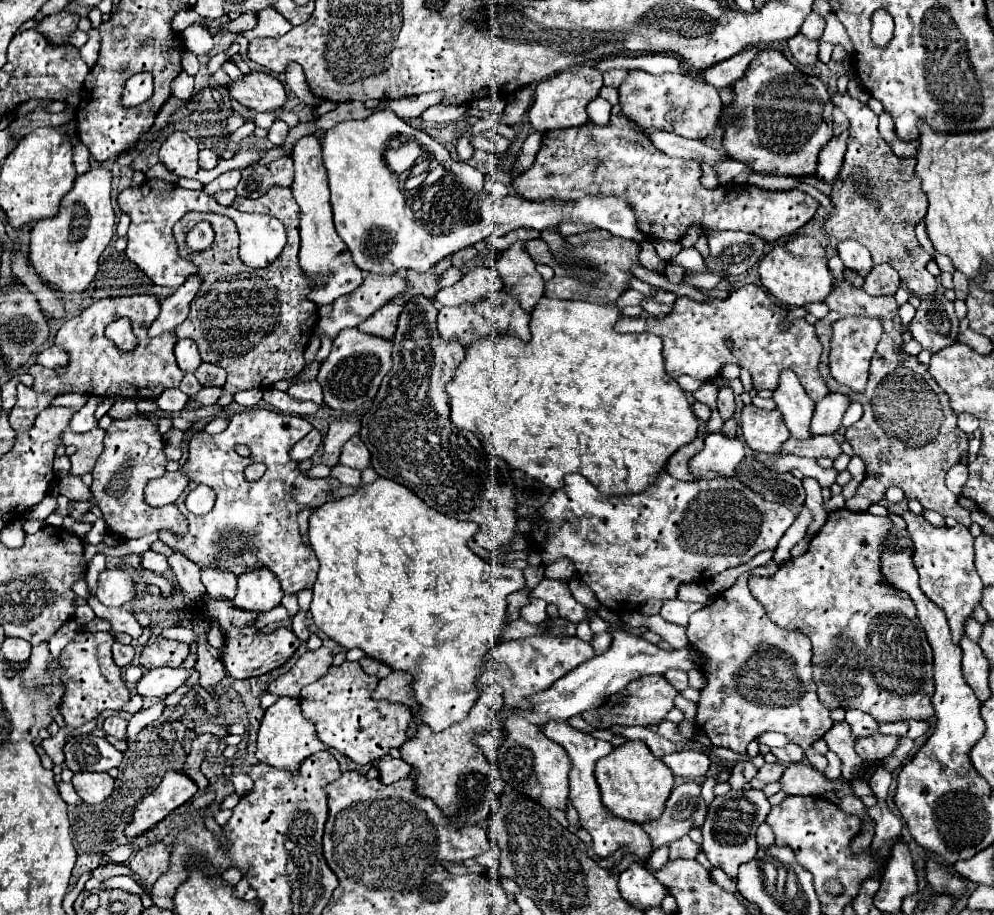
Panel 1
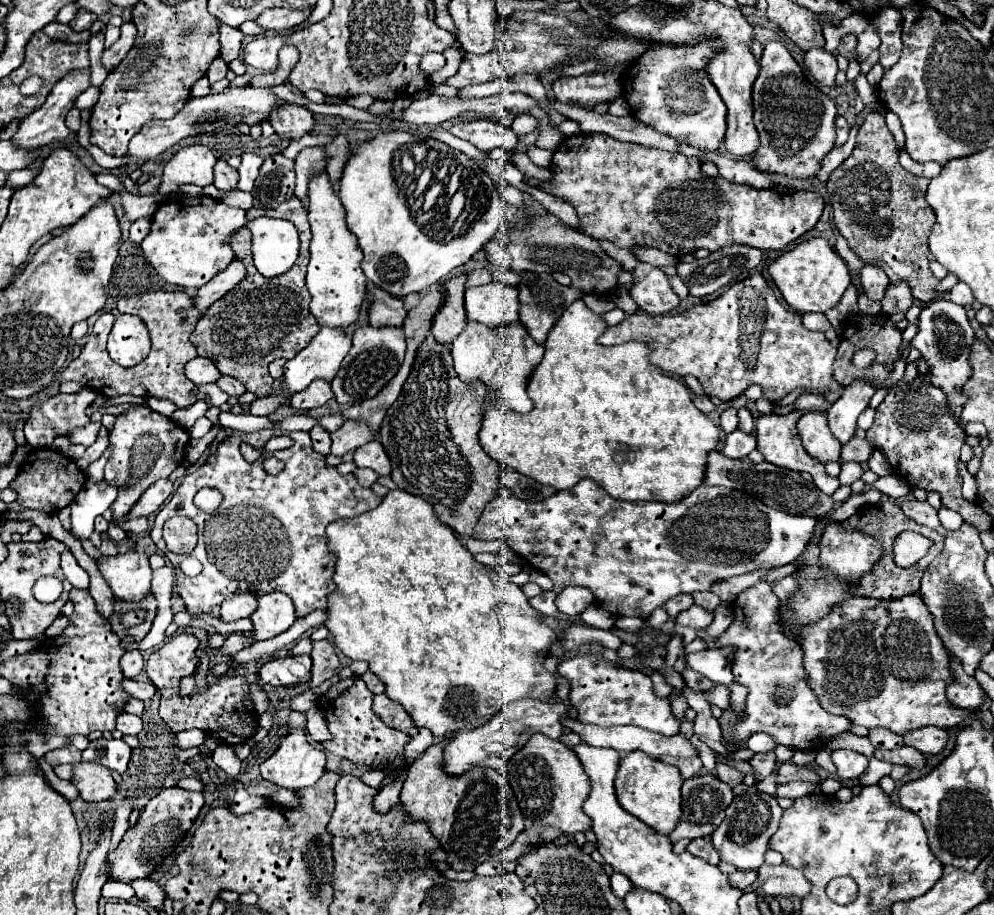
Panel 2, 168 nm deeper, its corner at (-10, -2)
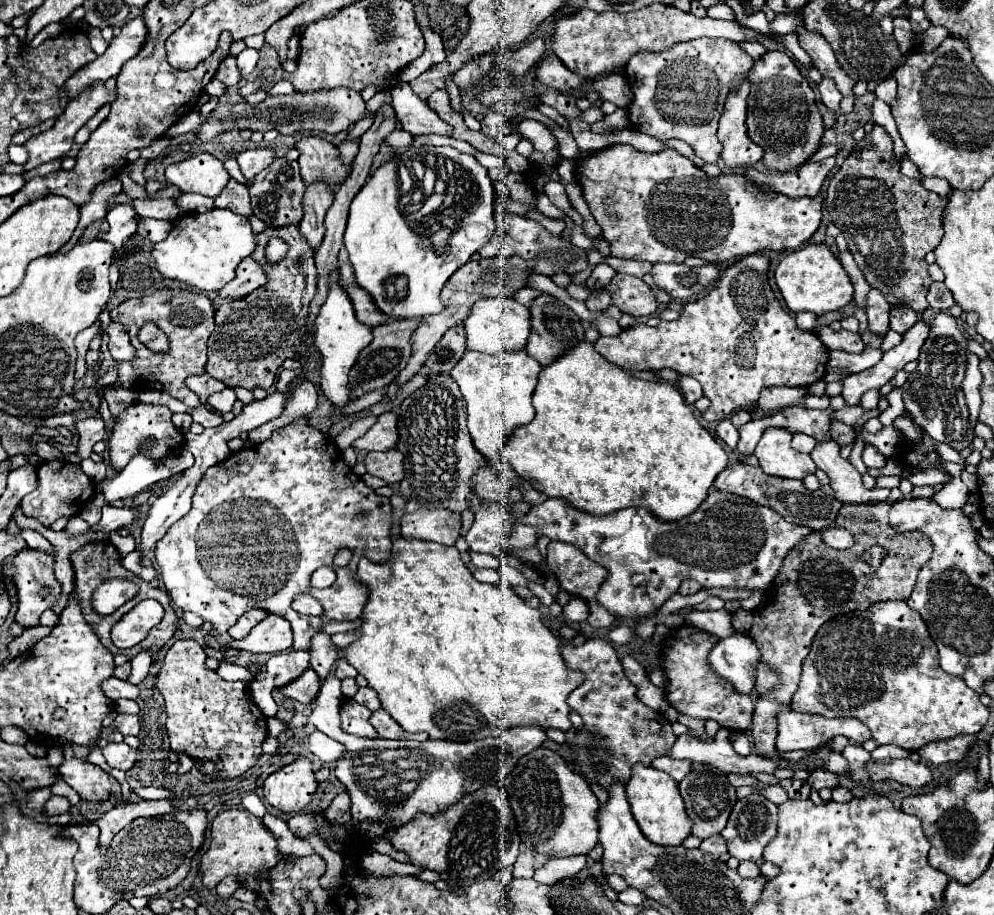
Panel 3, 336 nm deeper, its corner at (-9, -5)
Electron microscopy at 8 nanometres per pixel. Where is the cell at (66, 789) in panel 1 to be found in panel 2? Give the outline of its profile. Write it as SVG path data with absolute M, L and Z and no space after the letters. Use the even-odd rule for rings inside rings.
M44 757L38 759L39 767L43 773L45 773L48 783L52 785L52 789L56 789L60 795L64 795L68 801L74 801L76 797L80 797L80 791L74 787L72 781L64 781L60 779L54 772L54 769L48 765Z

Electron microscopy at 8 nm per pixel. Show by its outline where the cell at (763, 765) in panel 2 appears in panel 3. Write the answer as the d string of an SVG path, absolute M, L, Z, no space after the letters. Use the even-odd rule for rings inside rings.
M885 502L877 506L845 504L831 526L851 530L851 534L855 536L853 548L833 550L821 540L819 532L811 532L789 550L775 580L765 590L761 604L753 610L755 624L749 636L755 638L757 646L761 648L763 662L775 668L781 676L781 682L775 684L767 694L759 694L755 702L751 736L759 754L771 756L775 752L777 712L791 702L791 696L797 690L801 664L803 658L809 654L817 630L835 616L853 610L867 610L875 602L907 600L911 596L917 572L931 556L931 544L927 542L927 536L919 532L895 534L891 526L887 526L887 514L889 504ZM873 544L879 544L887 550L887 556L883 558L877 572L871 572L871 568L863 560L859 560L859 554L863 554Z

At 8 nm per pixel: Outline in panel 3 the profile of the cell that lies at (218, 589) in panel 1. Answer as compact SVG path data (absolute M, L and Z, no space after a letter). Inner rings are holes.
M249 610L247 614L243 614L243 618L239 618L239 622L229 630L231 638L235 640L241 640L245 638L261 620L265 620L269 614L265 610Z

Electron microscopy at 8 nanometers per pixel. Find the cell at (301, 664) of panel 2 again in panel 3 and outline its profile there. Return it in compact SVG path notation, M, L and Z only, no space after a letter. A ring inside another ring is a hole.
M305 670L303 676L299 676L295 682L291 682L291 686L283 686L281 694L289 700L297 700L301 704L311 704L317 694L319 694L319 676L315 674L315 670Z

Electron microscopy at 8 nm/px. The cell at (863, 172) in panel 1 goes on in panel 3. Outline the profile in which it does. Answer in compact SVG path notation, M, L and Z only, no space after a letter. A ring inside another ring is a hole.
M873 126L871 134L863 138L863 146L865 148L859 154L851 154L849 158L845 158L841 168L829 180L827 200L825 200L827 212L835 222L835 226L841 228L843 236L847 238L849 252L853 254L861 272L865 274L869 286L881 290L891 306L907 306L915 312L925 312L929 308L925 296L929 292L929 284L933 282L927 272L925 254L935 250L935 246L943 238L943 218L945 218L947 200L931 194L929 190L923 188L923 184L911 182L911 178L901 174L899 166L895 166L897 162L891 152L893 142L881 126ZM883 252L899 252L899 254L885 258Z

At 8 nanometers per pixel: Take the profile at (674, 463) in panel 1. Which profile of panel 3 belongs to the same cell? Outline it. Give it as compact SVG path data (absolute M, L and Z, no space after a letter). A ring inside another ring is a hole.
M733 464L727 466L719 478L715 480L715 488L721 492L731 492L743 498L749 498L761 506L767 506L771 510L775 510L777 514L781 514L787 522L791 524L801 524L801 526L809 526L813 530L821 530L827 528L839 514L839 508L843 506L839 500L835 500L833 496L823 494L821 490L809 492L803 486L803 480L787 480L787 478L771 478L769 474L763 474L759 470L759 466L747 466L747 464Z

